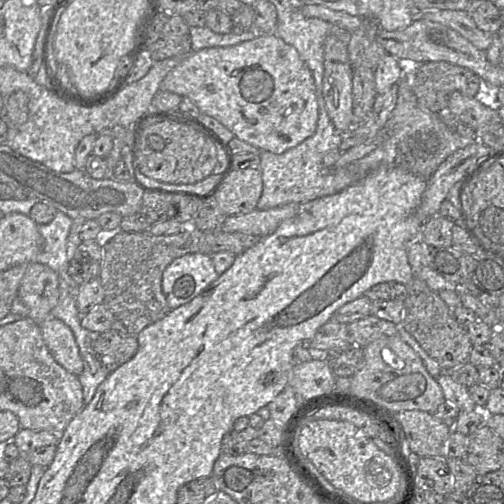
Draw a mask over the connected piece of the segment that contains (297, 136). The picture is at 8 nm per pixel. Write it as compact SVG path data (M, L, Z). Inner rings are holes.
M258 33L258 35L255 38L244 41L237 45L228 47L204 48L197 52L180 55L188 55L188 57L185 58L182 62L180 62L170 72L168 72L168 74L165 76L165 78L162 80L160 84L160 90L173 92L182 97L188 97L199 108L202 114L206 114L217 119L229 130L231 130L237 138L245 142L248 142L260 148L263 151L281 154L299 145L301 142L311 137L315 133L319 118L319 108L317 100L317 91L312 72L308 68L306 63L303 61L295 47L293 47L290 44L287 44L275 33Z

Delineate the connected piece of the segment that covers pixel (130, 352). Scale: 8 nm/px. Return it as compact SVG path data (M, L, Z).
M109 329L94 342L94 352L103 368L112 372L130 360L138 350L137 335L124 329Z

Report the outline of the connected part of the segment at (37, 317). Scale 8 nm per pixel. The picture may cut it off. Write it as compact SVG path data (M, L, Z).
M30 262L20 282L18 297L29 308L28 317L39 326L50 317L60 298L60 277L49 266Z

